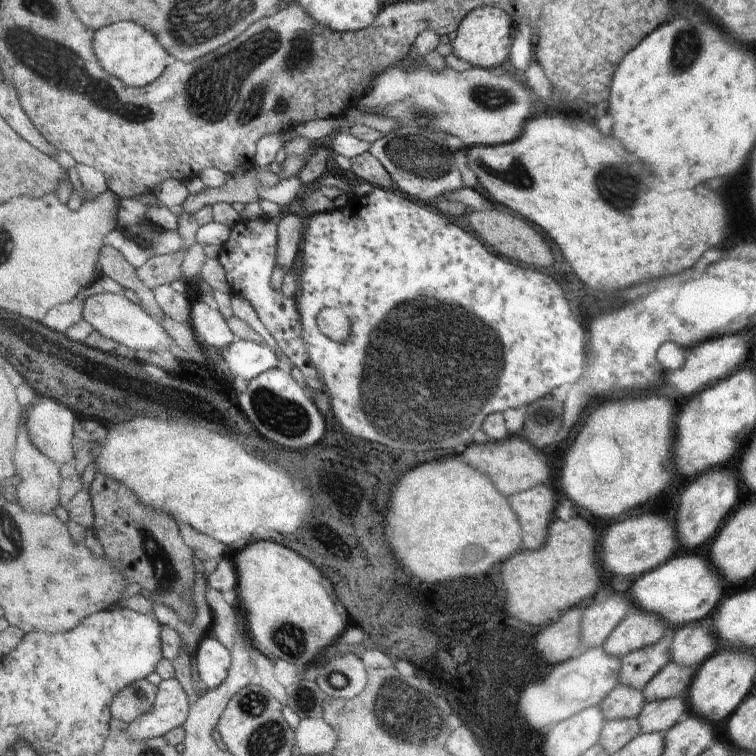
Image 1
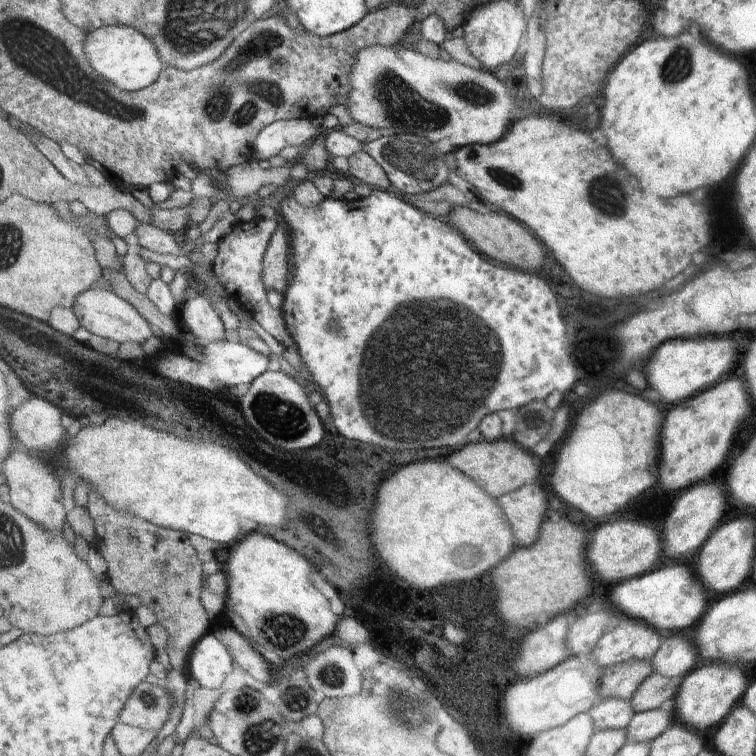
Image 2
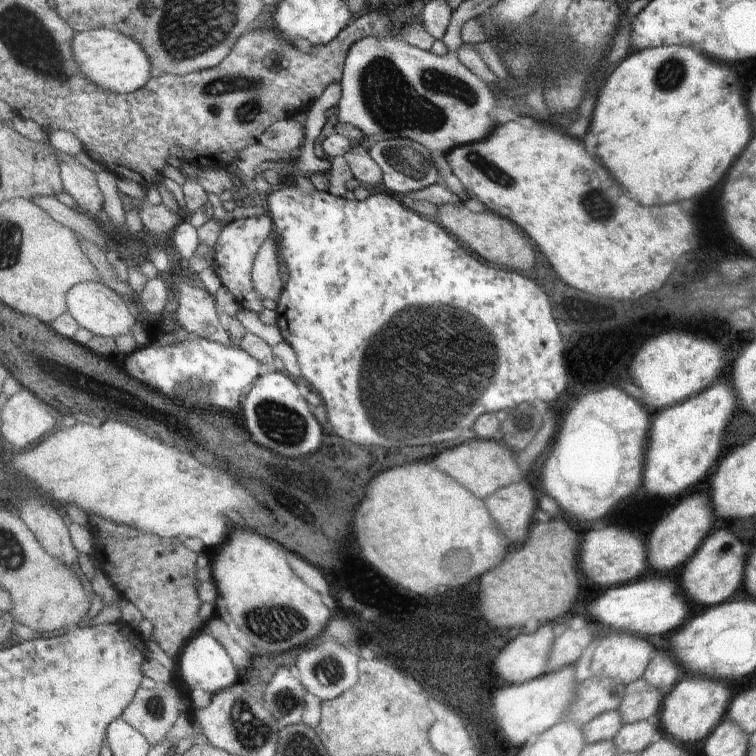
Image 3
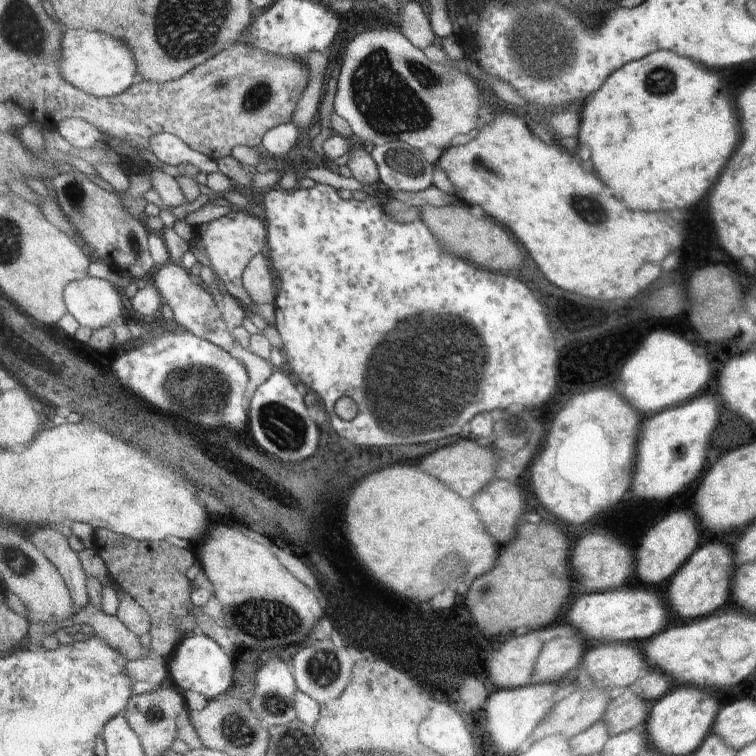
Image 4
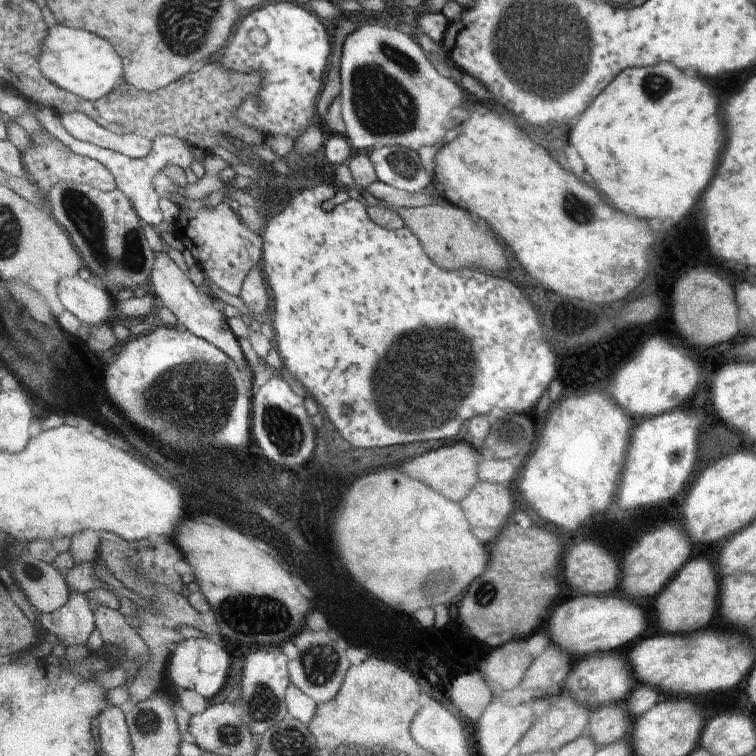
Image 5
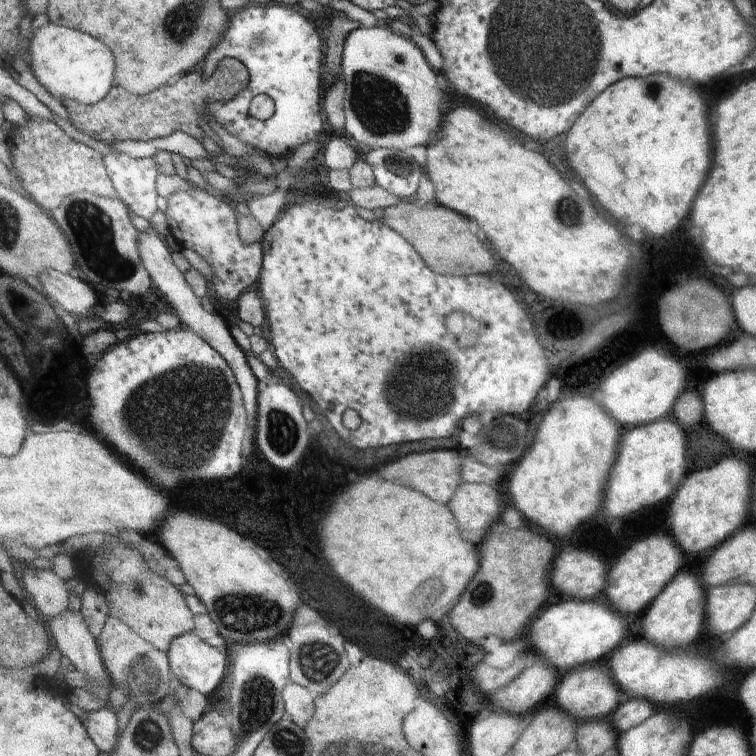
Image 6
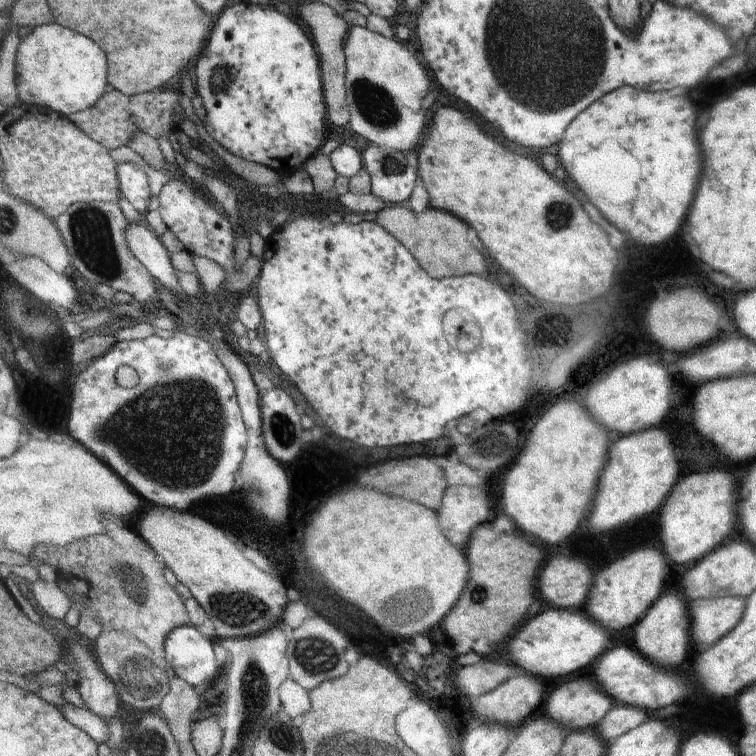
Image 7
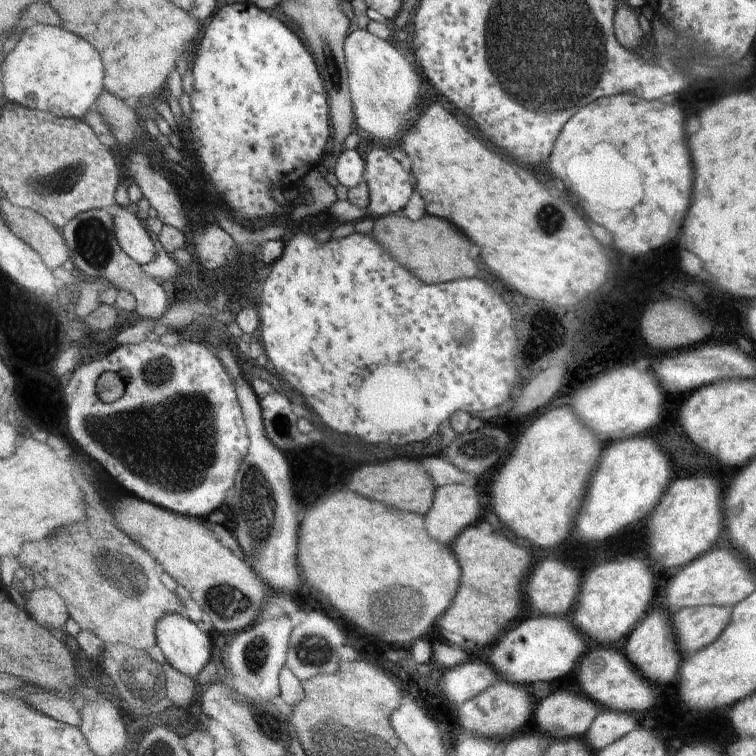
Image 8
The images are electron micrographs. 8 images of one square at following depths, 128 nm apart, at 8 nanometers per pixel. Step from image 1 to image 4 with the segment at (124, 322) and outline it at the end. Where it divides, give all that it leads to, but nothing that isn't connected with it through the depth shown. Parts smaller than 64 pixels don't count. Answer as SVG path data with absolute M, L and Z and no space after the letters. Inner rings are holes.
M86 277L71 282L64 293L64 300L70 313L82 327L102 330L123 321L123 307L128 299L115 290L117 285Z

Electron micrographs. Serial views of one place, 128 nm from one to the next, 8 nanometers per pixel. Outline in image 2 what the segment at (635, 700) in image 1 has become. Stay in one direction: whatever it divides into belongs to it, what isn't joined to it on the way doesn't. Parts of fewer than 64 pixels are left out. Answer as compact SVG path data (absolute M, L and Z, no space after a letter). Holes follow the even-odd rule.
M607 698L600 700L590 710L597 732L601 730L623 730L630 725L636 714L631 700L621 698Z

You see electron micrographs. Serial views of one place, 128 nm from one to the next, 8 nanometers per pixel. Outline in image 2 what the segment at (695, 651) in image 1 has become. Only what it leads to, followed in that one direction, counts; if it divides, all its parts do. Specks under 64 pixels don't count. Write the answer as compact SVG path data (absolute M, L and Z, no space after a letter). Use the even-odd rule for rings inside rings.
M679 633L666 635L652 661L653 674L667 678L679 678L701 663L695 652L695 642L687 634Z

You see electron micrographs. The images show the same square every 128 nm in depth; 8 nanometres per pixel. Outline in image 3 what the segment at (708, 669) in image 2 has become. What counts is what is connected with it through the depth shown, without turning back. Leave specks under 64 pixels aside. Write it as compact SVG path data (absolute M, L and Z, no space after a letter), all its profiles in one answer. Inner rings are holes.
M695 676L680 680L666 695L661 708L661 724L665 734L675 738L681 744L693 744L705 738L721 722L731 692L717 682L697 680Z

